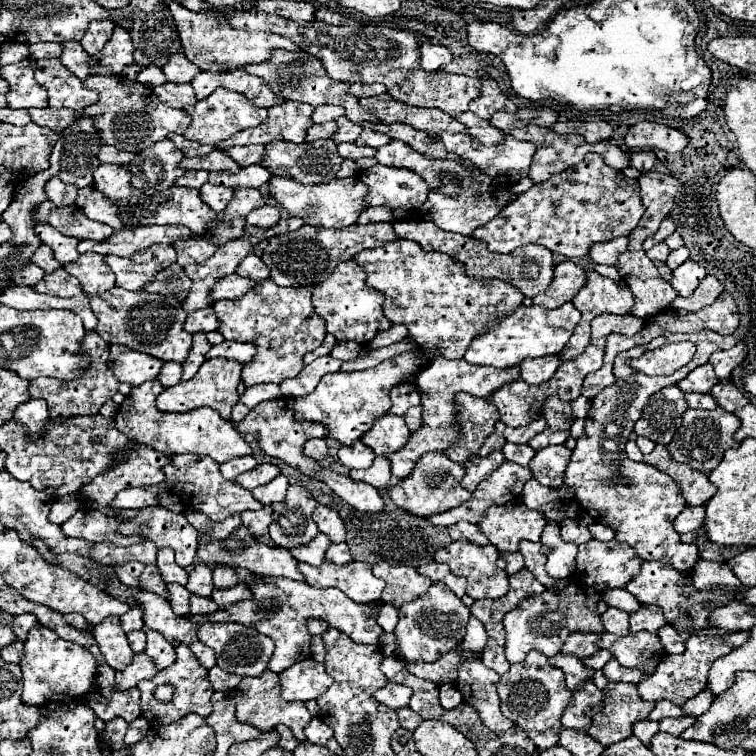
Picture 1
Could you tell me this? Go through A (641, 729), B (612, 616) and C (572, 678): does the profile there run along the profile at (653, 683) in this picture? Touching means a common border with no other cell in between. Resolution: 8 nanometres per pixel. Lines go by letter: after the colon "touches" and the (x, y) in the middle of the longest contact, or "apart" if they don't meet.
A: apart
B: apart
C: apart

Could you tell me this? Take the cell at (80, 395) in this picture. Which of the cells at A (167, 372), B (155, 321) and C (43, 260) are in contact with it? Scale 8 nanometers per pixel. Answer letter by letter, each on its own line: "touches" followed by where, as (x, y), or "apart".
A: apart
B: touches (101, 337)
C: apart

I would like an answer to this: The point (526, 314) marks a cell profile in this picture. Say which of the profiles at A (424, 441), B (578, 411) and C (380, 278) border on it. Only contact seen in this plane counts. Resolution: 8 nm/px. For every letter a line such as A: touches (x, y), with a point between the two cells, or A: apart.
A: touches (489, 365)
B: apart
C: touches (489, 325)

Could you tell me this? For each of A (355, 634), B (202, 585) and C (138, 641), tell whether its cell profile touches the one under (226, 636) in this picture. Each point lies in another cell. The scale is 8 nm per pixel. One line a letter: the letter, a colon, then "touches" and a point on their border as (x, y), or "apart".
A: touches (253, 628)
B: apart
C: apart

